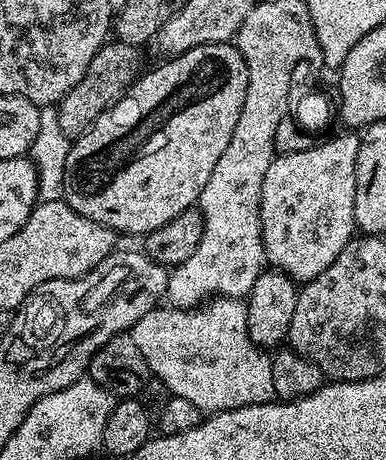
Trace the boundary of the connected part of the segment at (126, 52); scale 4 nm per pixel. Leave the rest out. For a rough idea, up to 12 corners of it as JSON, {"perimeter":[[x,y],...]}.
{"perimeter":[[106,42],[56,108],[82,135],[138,76],[133,45]]}

